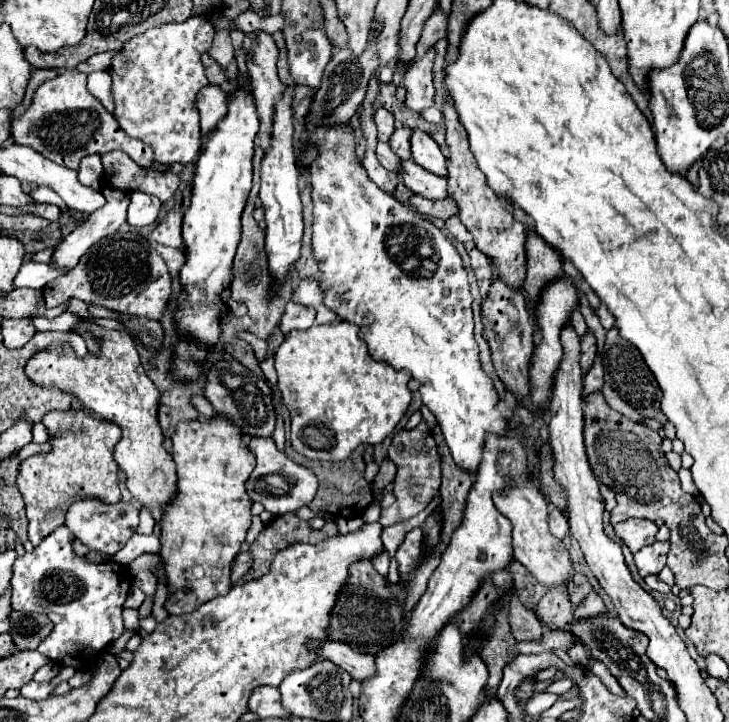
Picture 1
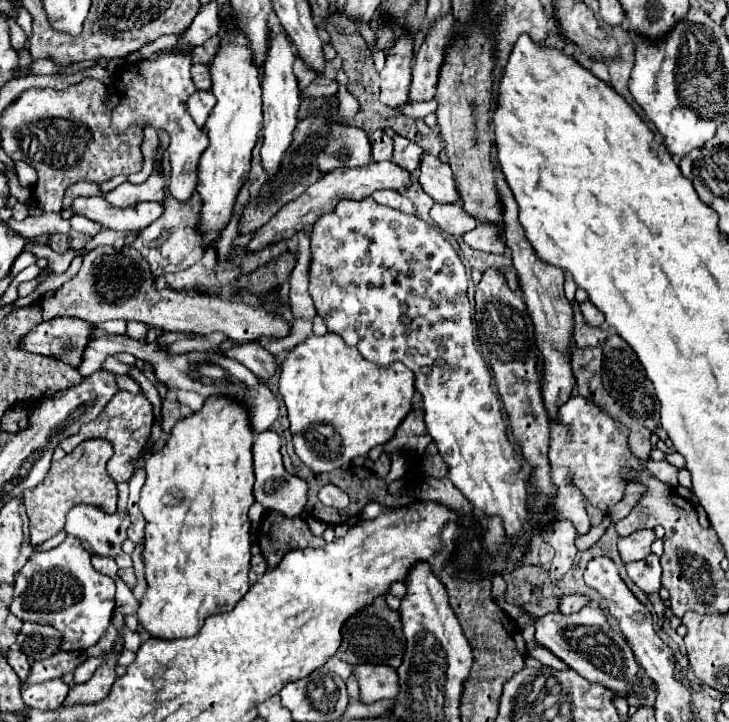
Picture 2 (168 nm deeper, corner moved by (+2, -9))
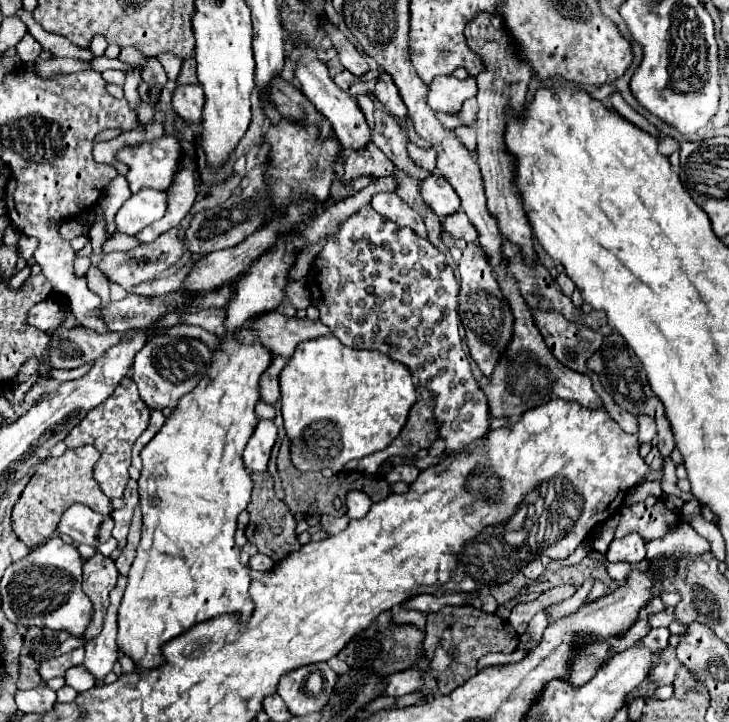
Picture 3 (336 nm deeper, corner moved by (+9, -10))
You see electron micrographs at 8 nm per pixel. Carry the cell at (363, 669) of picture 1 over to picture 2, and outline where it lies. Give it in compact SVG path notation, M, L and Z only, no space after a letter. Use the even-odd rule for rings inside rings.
M365 664L351 666L351 674L357 678L361 688L361 702L371 704L377 700L393 700L399 692L397 672L385 664Z

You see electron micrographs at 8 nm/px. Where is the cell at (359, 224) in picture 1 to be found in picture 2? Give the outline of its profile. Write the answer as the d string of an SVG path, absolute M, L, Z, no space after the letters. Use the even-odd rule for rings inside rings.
M363 198L363 200L343 200L341 204L335 206L335 210L331 210L329 214L323 214L315 224L313 224L313 232L311 232L311 268L309 268L309 294L315 302L317 314L325 320L327 330L339 334L349 346L357 348L367 360L375 362L381 368L387 368L395 362L405 364L413 374L415 374L415 388L417 392L423 396L425 402L425 424L427 424L427 432L431 434L431 438L435 440L439 454L443 456L445 464L449 466L449 480L463 492L463 496L481 512L485 512L487 516L497 516L503 520L503 528L507 532L507 536L511 538L519 538L523 536L531 524L529 524L529 514L527 514L527 482L519 476L521 472L521 464L515 458L513 452L513 444L507 438L507 430L505 430L505 422L503 422L503 414L501 414L501 402L499 396L491 390L491 374L487 370L487 364L483 360L483 356L477 352L475 348L475 340L473 340L473 322L471 322L471 306L469 306L469 298L467 298L467 272L465 266L461 262L461 258L457 256L455 248L441 236L441 232L433 226L429 226L427 222L423 222L417 216L409 216L409 214L401 214L393 208L385 208L381 204L377 204L371 198Z

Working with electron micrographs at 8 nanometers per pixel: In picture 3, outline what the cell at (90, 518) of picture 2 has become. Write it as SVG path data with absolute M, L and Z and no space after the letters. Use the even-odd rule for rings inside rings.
M72 505L64 511L58 523L58 533L72 537L74 543L98 547L112 537L112 527L114 521L110 515L98 515L86 505Z

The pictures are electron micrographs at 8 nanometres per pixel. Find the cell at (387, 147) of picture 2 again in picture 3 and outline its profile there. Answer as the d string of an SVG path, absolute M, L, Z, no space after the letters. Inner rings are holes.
M370 143L366 149L362 151L352 151L346 157L346 165L344 165L344 181L352 181L358 179L362 175L370 175L370 177L388 177L394 175L394 163L390 163L390 159L386 159L386 155L382 155L382 151L378 147L374 147L374 143Z

